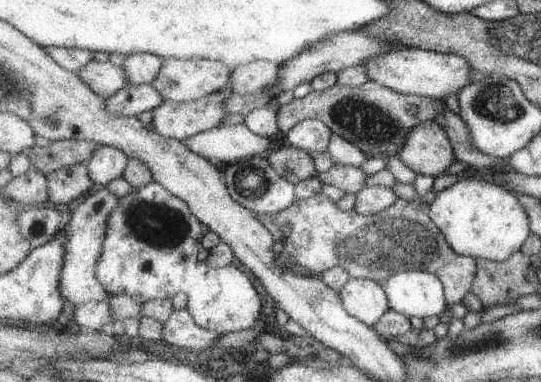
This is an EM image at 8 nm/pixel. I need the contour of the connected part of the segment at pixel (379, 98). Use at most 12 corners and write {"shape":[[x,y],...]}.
{"shape":[[374,80],[336,83],[277,108],[285,135],[321,119],[370,158],[399,155],[443,99]]}

